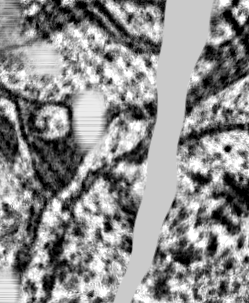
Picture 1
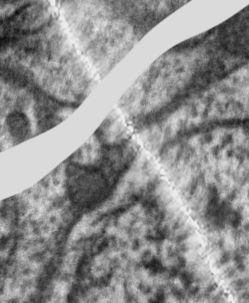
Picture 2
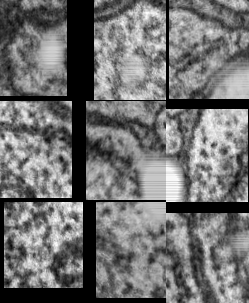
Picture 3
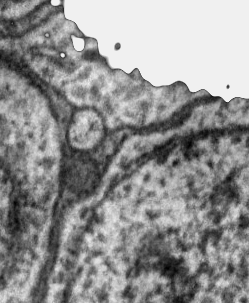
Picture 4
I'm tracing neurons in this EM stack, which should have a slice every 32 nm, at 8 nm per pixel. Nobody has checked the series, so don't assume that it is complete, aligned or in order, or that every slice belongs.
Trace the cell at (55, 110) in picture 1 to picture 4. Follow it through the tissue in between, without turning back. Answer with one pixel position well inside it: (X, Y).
(87, 132)

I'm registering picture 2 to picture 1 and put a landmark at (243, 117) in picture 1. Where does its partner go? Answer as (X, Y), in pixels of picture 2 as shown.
(239, 110)

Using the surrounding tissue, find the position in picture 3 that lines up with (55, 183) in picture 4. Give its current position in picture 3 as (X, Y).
(191, 187)

